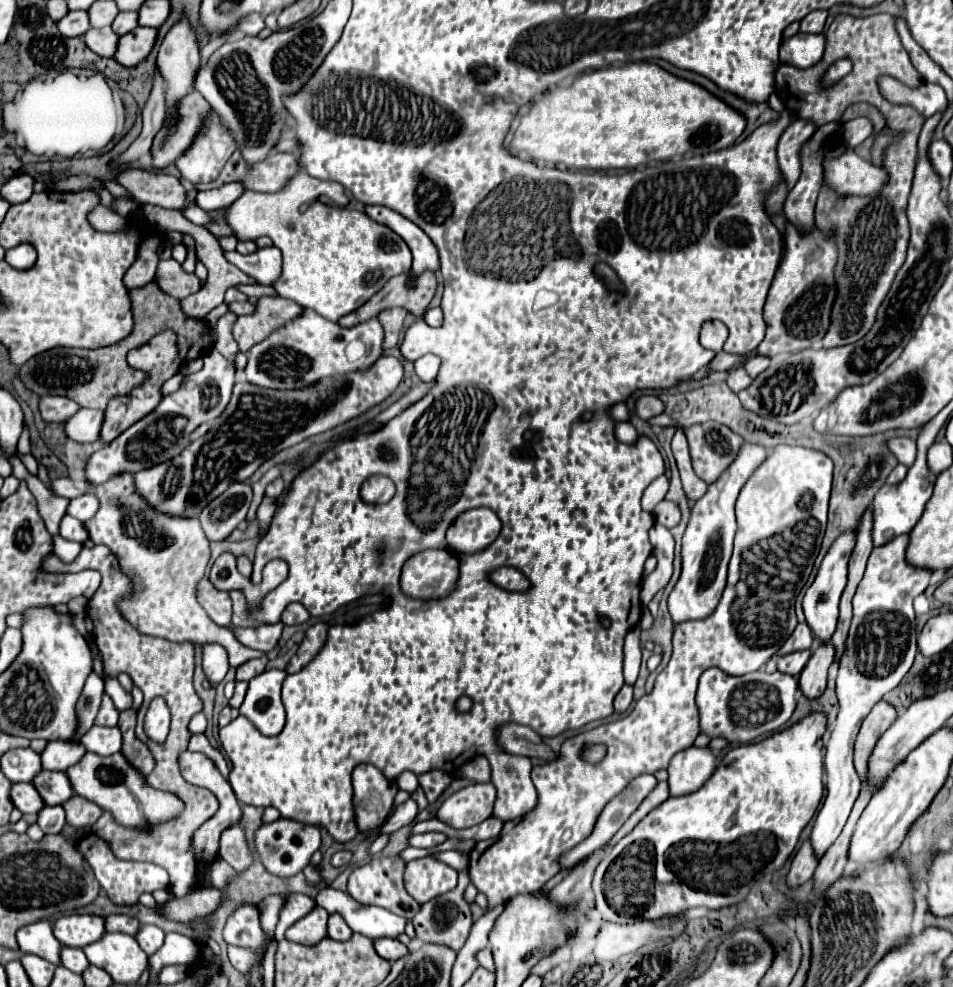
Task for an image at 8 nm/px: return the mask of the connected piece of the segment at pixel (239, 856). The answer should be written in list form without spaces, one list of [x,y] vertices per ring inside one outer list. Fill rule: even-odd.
[[[231,826],[231,828],[227,828],[223,832],[219,858],[223,858],[237,872],[243,872],[253,864],[253,856],[251,856],[251,852],[247,848],[245,832],[241,830],[241,826]]]

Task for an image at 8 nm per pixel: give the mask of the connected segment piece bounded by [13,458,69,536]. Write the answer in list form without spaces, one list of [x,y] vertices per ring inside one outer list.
[[[19,458],[13,460],[13,466],[15,466],[15,478],[25,480],[27,482],[27,488],[33,492],[33,496],[35,496],[35,500],[39,504],[39,514],[41,514],[45,526],[47,526],[47,532],[51,536],[55,536],[59,532],[59,522],[65,516],[65,508],[67,508],[69,500],[49,494],[47,486],[39,478],[29,476],[27,468],[23,466],[23,462]]]

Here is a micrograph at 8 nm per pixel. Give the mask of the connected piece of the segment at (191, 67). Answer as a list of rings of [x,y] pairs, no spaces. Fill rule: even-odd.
[[[183,16],[165,34],[157,56],[157,66],[167,82],[167,106],[173,106],[193,88],[199,64],[199,42],[189,18]]]

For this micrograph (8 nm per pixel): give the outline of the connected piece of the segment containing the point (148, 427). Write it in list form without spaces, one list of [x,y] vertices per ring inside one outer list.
[[[209,352],[203,358],[203,368],[195,374],[185,376],[177,392],[165,396],[153,412],[135,422],[113,442],[105,444],[101,450],[91,454],[89,462],[85,464],[85,480],[91,482],[91,486],[97,486],[99,482],[105,482],[113,474],[123,472],[137,474],[139,470],[145,470],[145,466],[155,466],[175,458],[185,450],[185,446],[189,444],[189,434],[199,424],[211,422],[225,410],[231,398],[233,384],[235,384],[235,364],[219,352]]]

